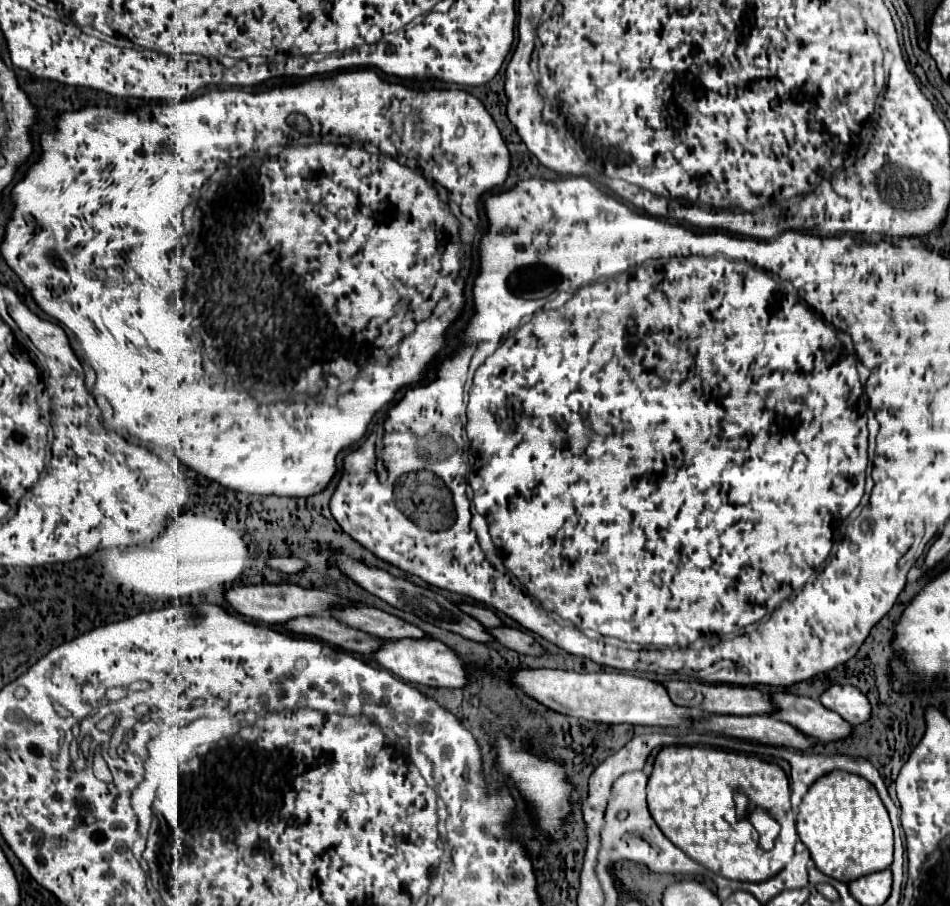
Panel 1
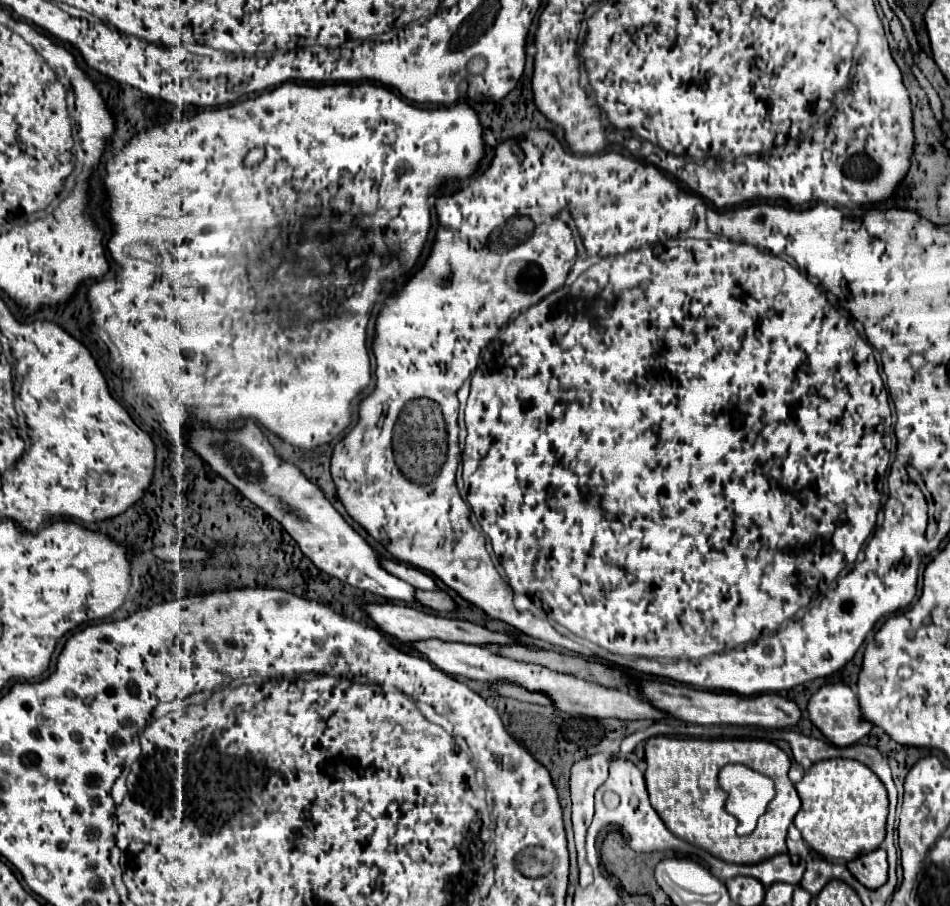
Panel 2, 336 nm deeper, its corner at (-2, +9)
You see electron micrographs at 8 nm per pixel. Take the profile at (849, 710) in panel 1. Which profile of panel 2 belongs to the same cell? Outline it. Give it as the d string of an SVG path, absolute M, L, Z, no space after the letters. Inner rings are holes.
M825 684L821 686L809 700L807 712L811 722L835 744L835 746L851 746L863 736L867 736L873 728L869 720L863 720L857 694L847 684Z

